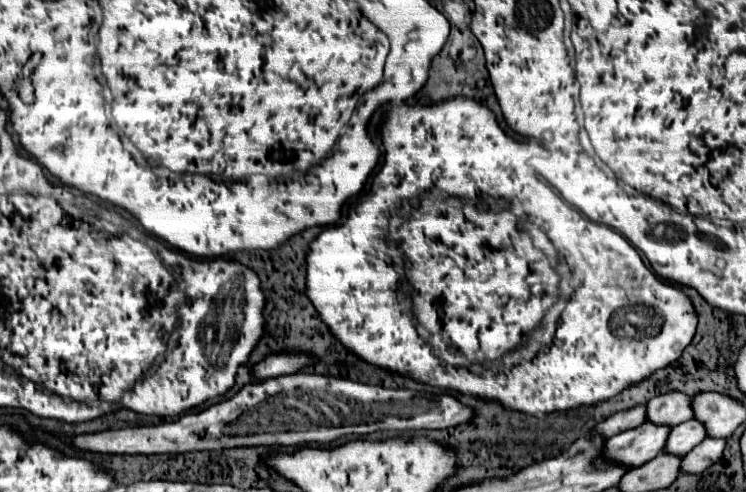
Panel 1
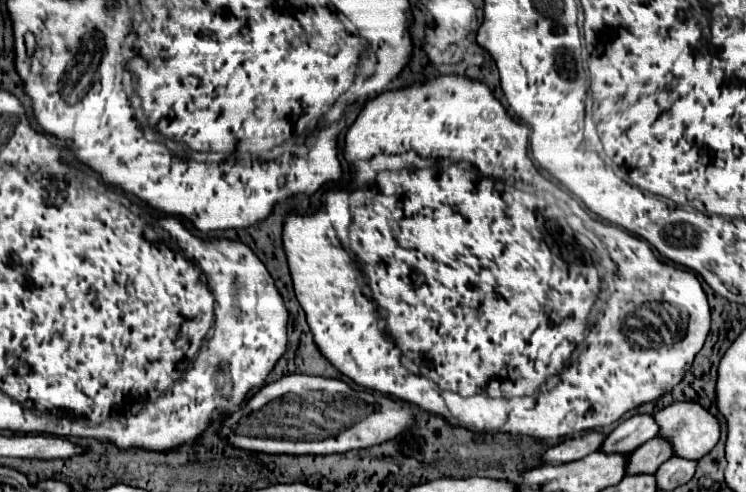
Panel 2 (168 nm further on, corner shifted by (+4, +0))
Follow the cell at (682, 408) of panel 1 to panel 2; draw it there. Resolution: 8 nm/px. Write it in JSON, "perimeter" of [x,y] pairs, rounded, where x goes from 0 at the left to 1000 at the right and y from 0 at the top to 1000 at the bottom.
{"perimeter":[[[869,841],[847,846],[845,854],[834,858],[823,878],[818,878],[807,907],[804,919],[812,923],[845,923],[882,878],[882,866],[877,866],[877,850]]]}

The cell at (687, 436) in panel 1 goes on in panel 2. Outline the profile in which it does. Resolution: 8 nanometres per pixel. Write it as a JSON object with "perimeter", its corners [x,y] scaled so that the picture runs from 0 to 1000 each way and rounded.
{"perimeter":[[[874,890],[845,923],[845,931],[839,935],[839,947],[836,947],[839,967],[877,963],[882,955],[882,947],[887,939],[893,939],[895,931],[901,931],[898,907],[893,907],[893,898],[882,898],[882,890]]]}

